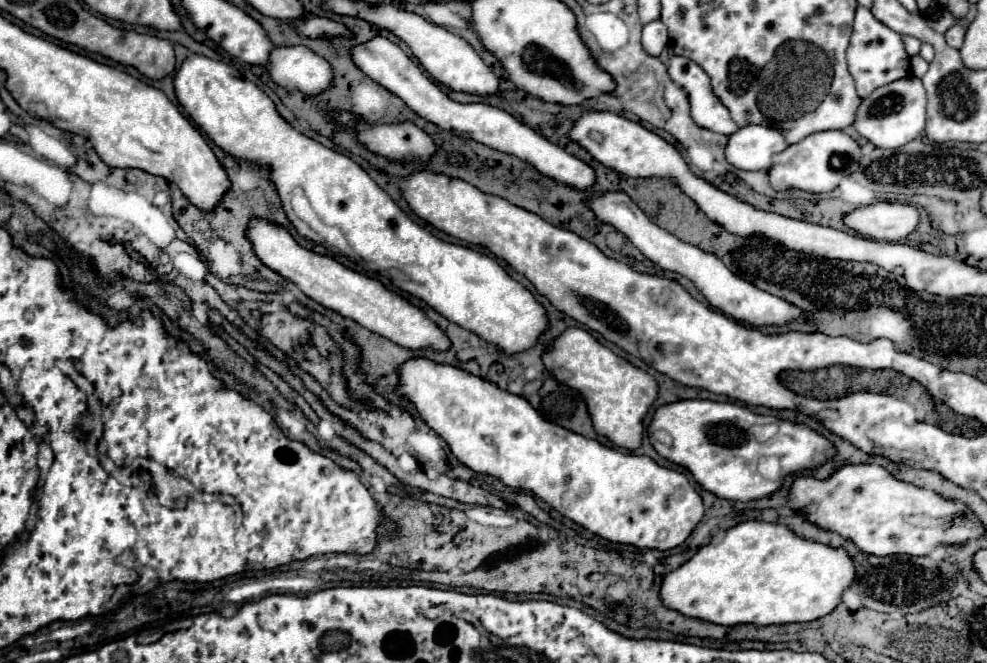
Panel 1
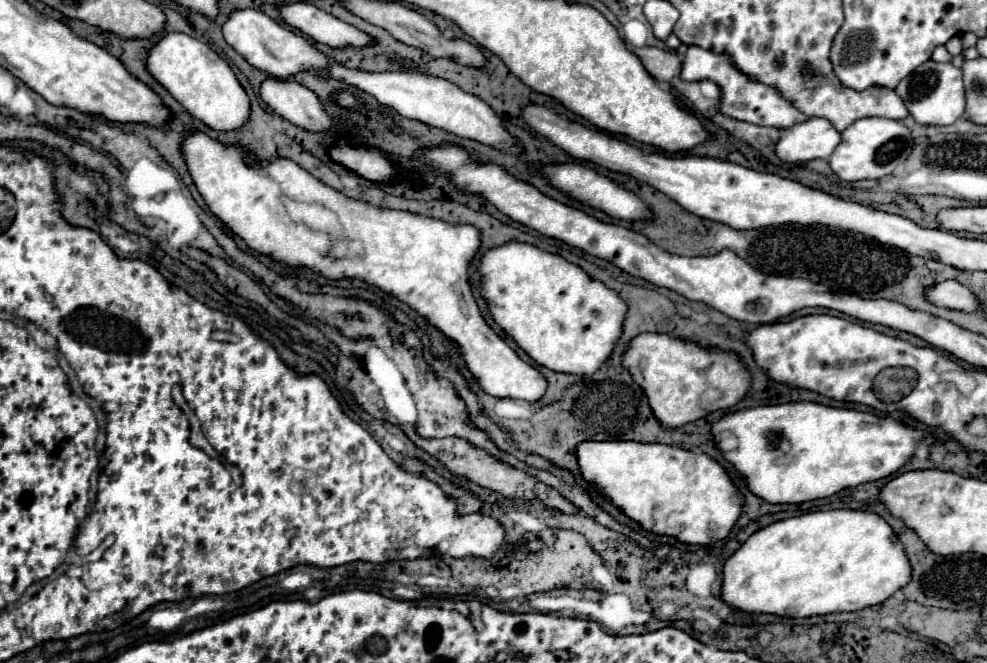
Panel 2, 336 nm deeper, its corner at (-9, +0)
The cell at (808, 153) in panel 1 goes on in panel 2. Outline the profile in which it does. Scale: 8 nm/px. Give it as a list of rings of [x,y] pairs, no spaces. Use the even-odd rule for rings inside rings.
[[[861,118],[843,132],[843,140],[835,148],[829,162],[833,172],[841,180],[847,182],[865,178],[877,180],[889,176],[895,168],[899,168],[907,160],[911,150],[913,150],[913,134],[903,122],[891,118]]]

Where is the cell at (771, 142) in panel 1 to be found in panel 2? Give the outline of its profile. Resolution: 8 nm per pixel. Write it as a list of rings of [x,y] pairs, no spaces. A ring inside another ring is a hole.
[[[811,118],[807,122],[795,124],[793,128],[787,128],[783,132],[783,138],[777,142],[775,152],[785,162],[809,162],[815,158],[829,158],[839,142],[841,132],[837,132],[835,126],[831,126],[831,122],[827,122],[825,118]]]

